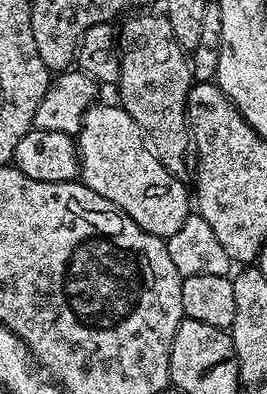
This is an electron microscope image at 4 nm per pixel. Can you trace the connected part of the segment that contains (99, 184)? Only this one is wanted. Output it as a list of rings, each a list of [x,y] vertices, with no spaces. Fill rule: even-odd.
[[[98,102],[85,111],[81,130],[75,137],[77,152],[81,157],[80,183],[95,190],[95,194],[107,198],[107,202],[119,206],[119,210],[123,210],[145,232],[168,238],[183,226],[184,220],[191,213],[190,189],[189,192],[185,189],[184,179],[172,176],[166,170],[157,153],[147,143],[147,138],[135,118],[131,118],[131,114],[127,114],[124,108],[113,104]]]

